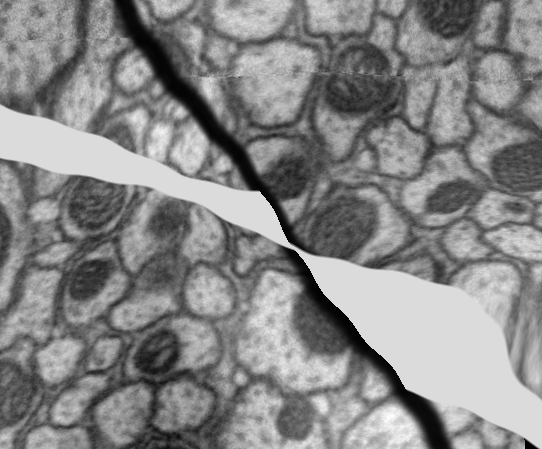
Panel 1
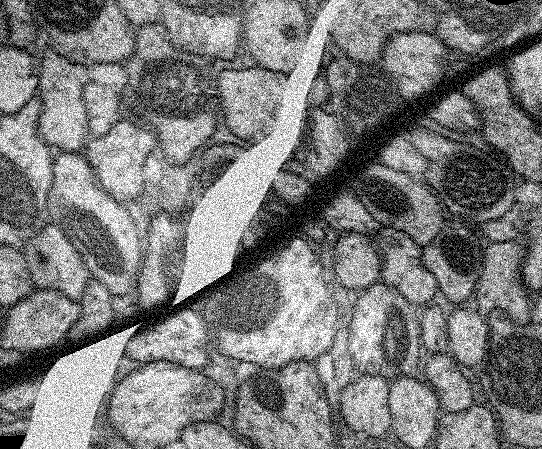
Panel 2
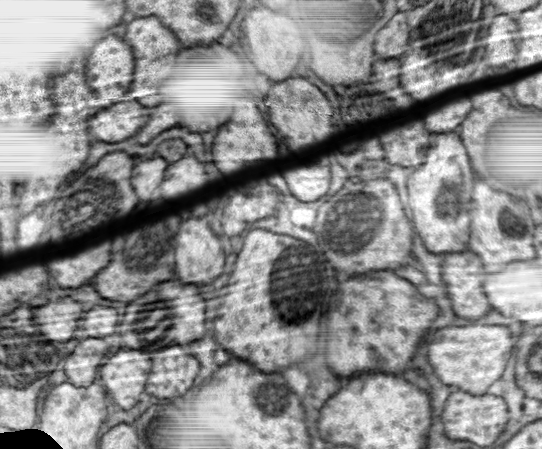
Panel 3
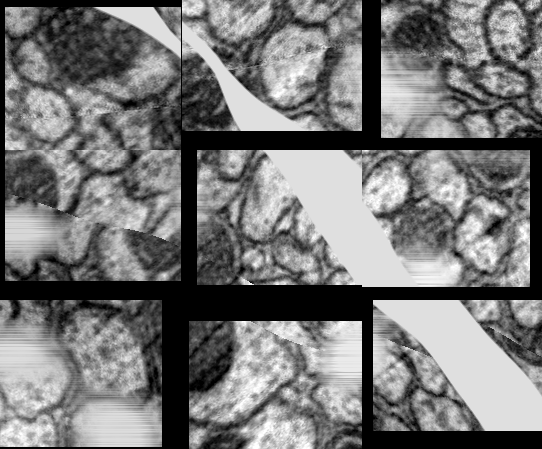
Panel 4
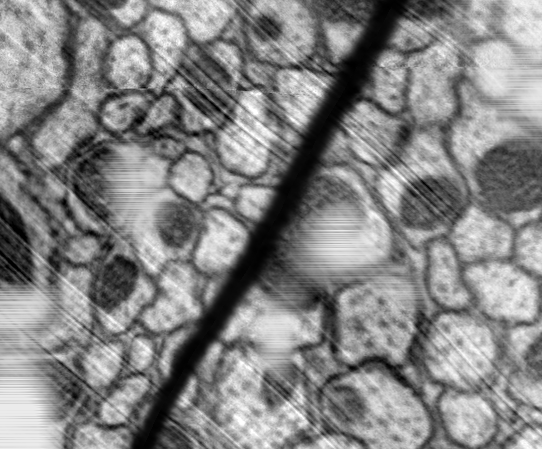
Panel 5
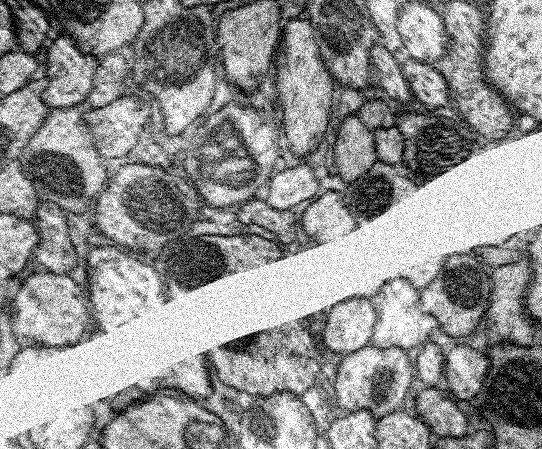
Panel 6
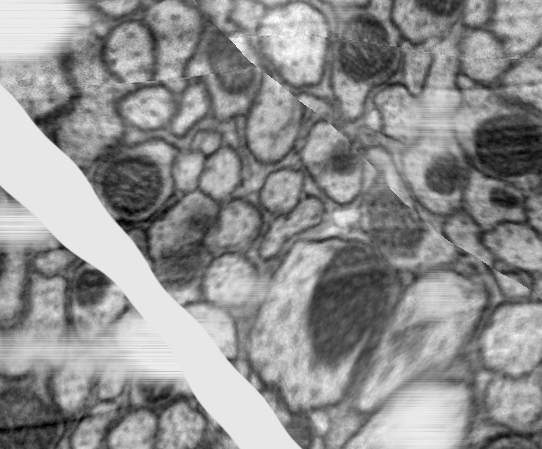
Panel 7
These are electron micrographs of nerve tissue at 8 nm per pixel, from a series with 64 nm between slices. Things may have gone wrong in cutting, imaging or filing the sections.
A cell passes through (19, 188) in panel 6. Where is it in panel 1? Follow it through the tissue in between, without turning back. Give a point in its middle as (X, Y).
(500, 208)

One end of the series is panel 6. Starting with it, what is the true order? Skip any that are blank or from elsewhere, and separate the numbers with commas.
6, 5, 2, 1, 7, 3, 4

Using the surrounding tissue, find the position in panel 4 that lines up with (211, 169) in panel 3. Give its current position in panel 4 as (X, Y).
(417, 124)

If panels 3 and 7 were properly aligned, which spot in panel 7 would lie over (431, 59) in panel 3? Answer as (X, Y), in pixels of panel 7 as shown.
(417, 6)

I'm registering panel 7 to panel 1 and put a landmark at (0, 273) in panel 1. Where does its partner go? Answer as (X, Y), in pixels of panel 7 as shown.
(5, 278)

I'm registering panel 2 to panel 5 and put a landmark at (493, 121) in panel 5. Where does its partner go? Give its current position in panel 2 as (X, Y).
(6, 130)

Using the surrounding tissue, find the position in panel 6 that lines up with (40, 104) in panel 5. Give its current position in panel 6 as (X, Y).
(508, 90)

